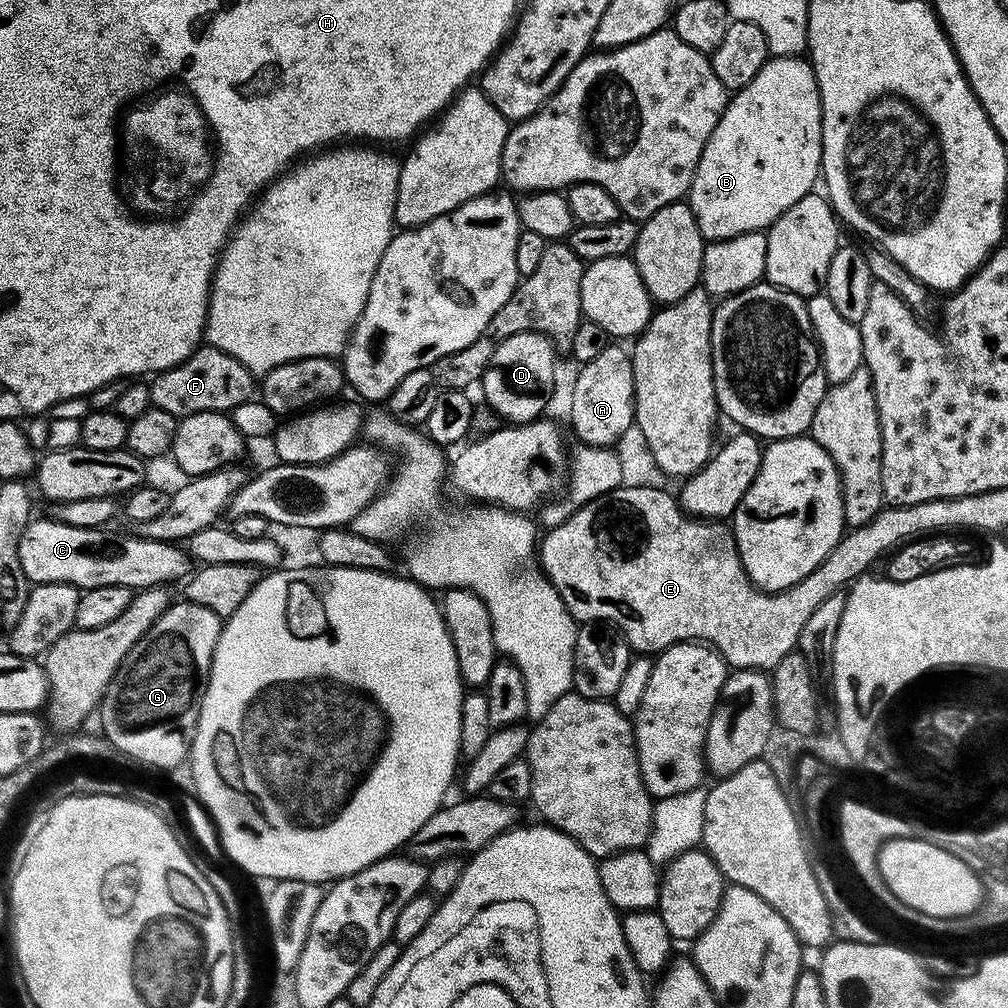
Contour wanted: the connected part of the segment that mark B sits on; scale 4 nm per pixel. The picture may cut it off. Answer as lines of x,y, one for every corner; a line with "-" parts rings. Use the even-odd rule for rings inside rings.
772,56
764,63
762,70
758,70
758,74
754,74
754,82
750,82
750,86
746,86
741,92
735,93
729,99
728,109
722,114
718,126
714,126
714,134
710,134
710,138
698,158
698,166
692,179
692,186
688,189
686,200
692,206
692,212
696,215
698,222
698,230
704,235
705,241
725,240
747,232
764,232
786,209
794,206
794,202
798,202
798,198
813,191
817,187
818,177
822,172
820,167
820,159
822,158
821,134
820,91
811,63
800,56

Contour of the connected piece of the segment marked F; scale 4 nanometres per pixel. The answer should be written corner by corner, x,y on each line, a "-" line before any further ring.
211,346
197,348
178,366
167,368
153,380
156,381
150,384
151,407
166,410
166,414
174,414
177,418
199,412
228,414
254,396
254,373
242,366
238,358
230,358
230,354

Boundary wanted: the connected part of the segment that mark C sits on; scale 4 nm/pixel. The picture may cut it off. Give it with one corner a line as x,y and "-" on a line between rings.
51,517
31,519
19,542
19,558
29,583
68,584
81,590
120,585
133,590
161,587
189,575
190,557
177,543
112,534
107,529
74,527

